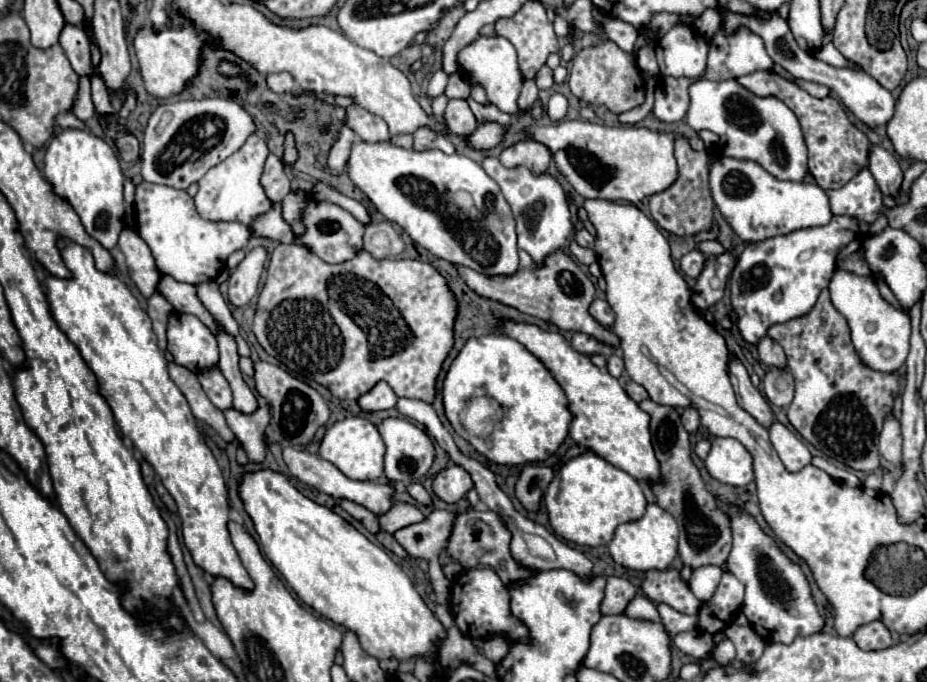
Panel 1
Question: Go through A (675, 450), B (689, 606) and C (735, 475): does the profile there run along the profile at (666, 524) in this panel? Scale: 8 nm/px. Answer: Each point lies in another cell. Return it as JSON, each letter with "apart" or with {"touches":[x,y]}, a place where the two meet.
{"A":{"touches":[674,520]},"B":{"touches":[656,568]},"C":"apart"}

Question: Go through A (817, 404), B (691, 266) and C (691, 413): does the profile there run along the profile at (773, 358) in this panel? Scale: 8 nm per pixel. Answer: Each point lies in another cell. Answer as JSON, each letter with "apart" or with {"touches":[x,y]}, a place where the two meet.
{"A":{"touches":[781,347]},"B":"apart","C":"apart"}

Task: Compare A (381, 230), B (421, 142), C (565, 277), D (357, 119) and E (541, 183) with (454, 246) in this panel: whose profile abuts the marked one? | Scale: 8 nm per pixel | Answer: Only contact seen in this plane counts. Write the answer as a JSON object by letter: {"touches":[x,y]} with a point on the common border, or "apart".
{"A":{"touches":[394,225]},"B":{"touches":[434,148]},"C":{"touches":[493,275]},"D":{"touches":[373,142]},"E":{"touches":[506,202]}}

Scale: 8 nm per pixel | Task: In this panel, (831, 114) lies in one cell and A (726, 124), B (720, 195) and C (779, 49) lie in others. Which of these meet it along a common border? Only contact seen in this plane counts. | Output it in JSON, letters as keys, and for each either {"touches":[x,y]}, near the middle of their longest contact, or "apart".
{"A":{"touches":[788,108]},"B":{"touches":[820,186]},"C":{"touches":[839,101]}}

